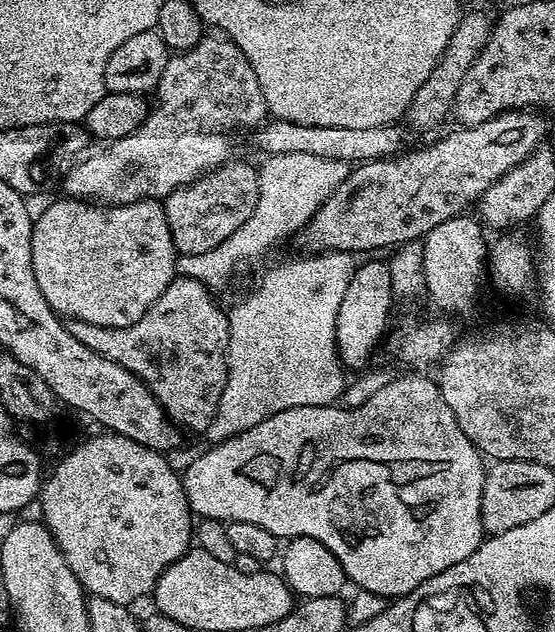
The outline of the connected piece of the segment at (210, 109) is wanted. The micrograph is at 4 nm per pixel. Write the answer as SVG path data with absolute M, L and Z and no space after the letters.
M206 33L201 36L195 49L187 49L170 54L167 69L159 77L155 88L155 102L149 108L147 121L135 133L114 143L105 143L102 151L86 154L78 158L64 172L64 194L74 199L96 201L102 205L118 207L124 203L134 203L140 199L163 201L175 189L186 187L201 175L215 171L230 162L229 135L240 127L256 129L266 122L267 108L263 89L259 89L259 77L251 69L251 61L243 57L243 49L220 33Z

